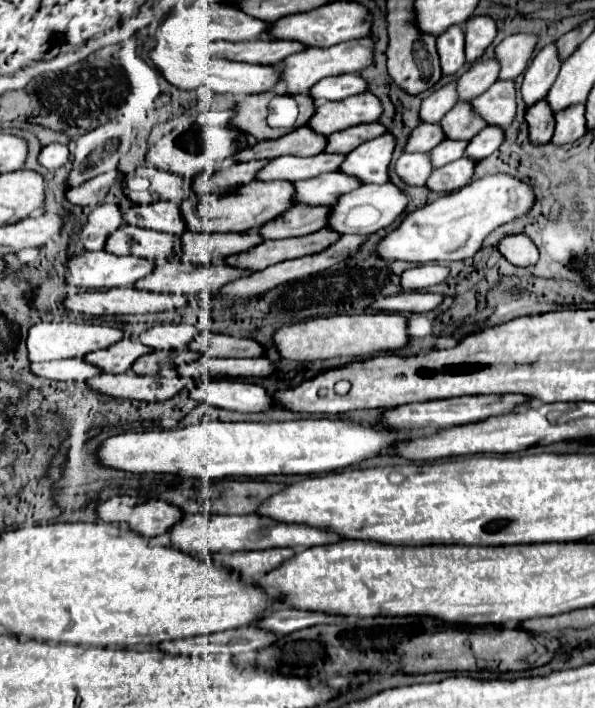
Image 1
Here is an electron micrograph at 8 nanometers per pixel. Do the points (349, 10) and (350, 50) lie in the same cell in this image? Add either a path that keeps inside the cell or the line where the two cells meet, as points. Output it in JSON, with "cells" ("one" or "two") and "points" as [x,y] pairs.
{"cells":"two","points":[[309,48],[326,48],[331,47],[332,45],[337,45],[338,43],[343,43],[344,41],[351,41],[354,39],[371,37]]}

